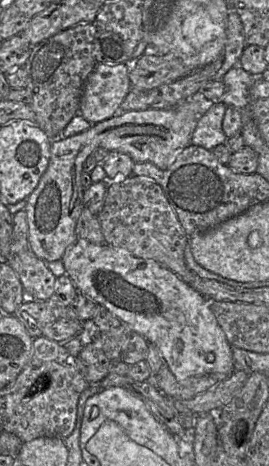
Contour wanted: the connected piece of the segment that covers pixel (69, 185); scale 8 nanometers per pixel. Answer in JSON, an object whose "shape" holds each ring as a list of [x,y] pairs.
{"shape":[[[200,92],[169,109],[148,109],[119,112],[104,121],[91,125],[84,132],[68,138],[51,140],[48,167],[37,187],[26,199],[28,242],[36,257],[52,262],[61,260],[64,253],[78,239],[76,222],[83,209],[82,167],[86,158],[96,149],[104,148],[129,155],[134,163],[150,162],[167,169],[175,156],[191,144],[193,132],[200,117],[214,104]]]}

